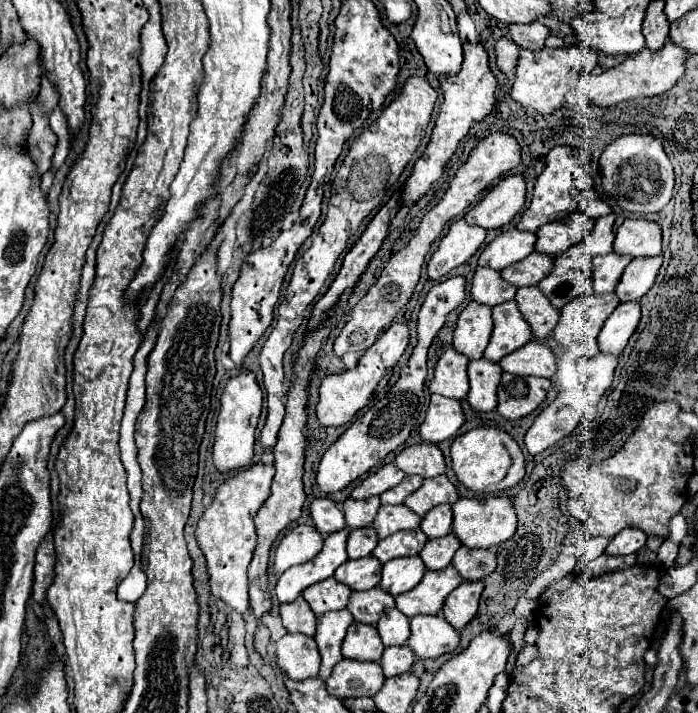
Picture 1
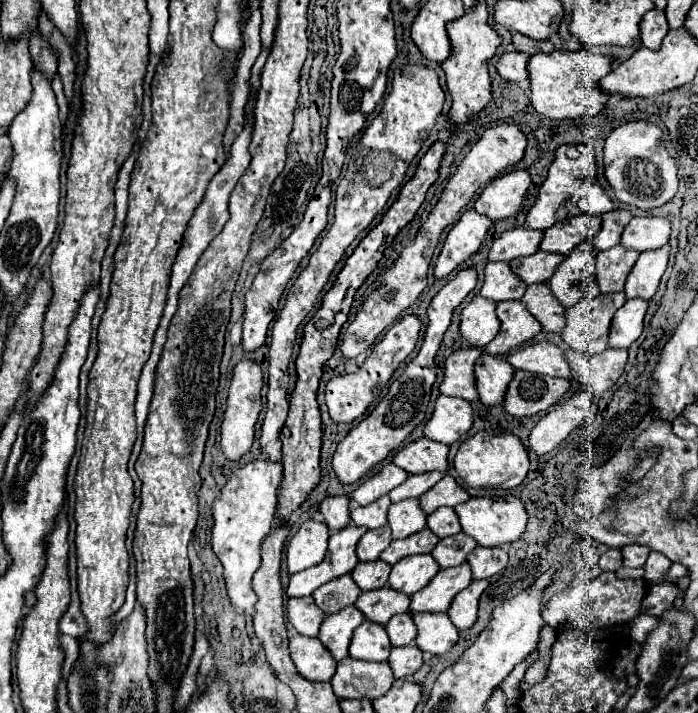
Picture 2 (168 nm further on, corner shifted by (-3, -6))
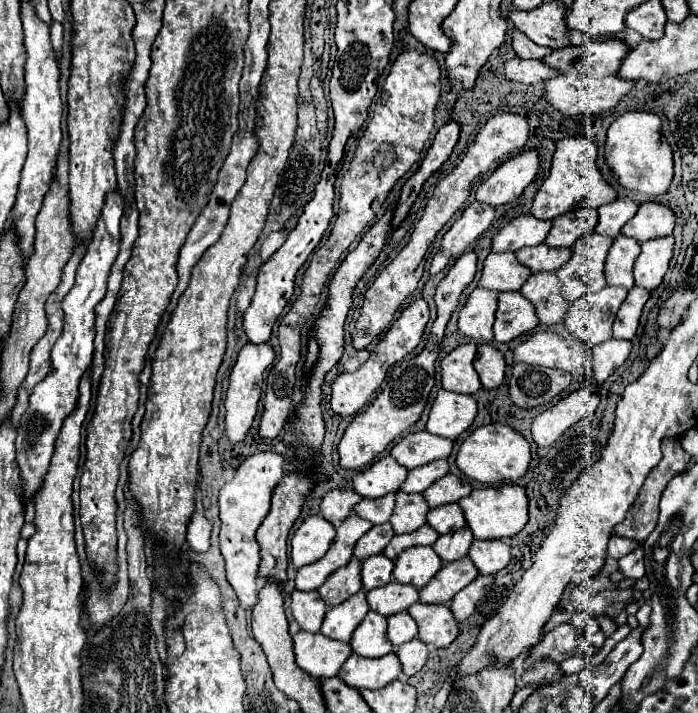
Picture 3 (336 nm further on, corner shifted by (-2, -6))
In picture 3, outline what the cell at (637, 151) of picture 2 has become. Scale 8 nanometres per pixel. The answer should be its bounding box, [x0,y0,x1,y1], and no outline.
[605,111,673,197]

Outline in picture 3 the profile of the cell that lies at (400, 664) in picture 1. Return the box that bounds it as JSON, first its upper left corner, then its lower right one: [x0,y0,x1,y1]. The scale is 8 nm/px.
[397,639,427,677]

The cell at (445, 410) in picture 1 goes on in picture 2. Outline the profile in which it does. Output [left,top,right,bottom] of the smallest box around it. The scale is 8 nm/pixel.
[424,397,472,445]

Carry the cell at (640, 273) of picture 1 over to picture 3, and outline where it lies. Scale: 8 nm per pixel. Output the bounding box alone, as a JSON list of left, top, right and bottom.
[635,235,673,291]

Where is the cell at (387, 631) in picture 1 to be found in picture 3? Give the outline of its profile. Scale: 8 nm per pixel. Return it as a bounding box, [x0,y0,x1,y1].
[387,611,417,647]

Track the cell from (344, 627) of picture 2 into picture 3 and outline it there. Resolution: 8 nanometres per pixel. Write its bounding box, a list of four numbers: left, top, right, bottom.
[321,589,369,643]

